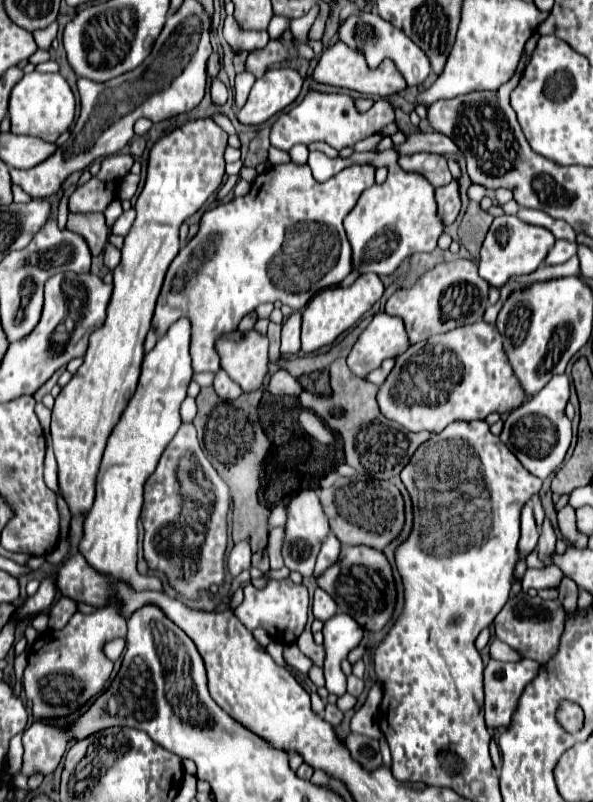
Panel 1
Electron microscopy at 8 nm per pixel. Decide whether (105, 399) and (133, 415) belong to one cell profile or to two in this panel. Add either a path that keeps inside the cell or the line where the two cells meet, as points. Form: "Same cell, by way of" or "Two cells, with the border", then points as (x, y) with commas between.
Two cells, with the border (102, 460), (109, 435), (111, 435), (111, 431), (113, 431), (117, 421), (119, 421), (119, 417), (123, 414), (127, 403), (135, 394), (144, 359)

